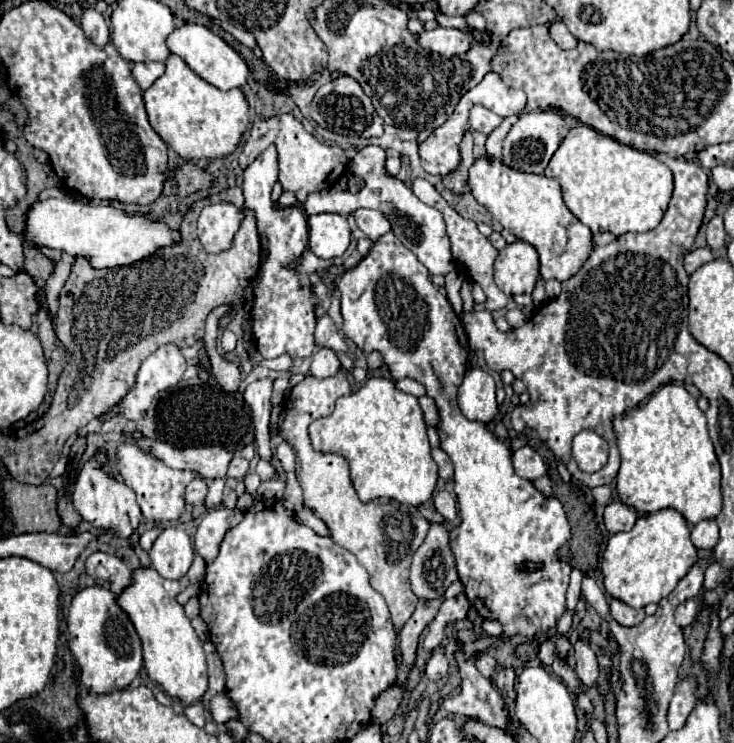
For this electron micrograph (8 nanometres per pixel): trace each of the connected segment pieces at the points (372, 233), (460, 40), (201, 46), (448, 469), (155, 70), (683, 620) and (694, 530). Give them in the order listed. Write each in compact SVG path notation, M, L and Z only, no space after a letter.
M358 208L352 212L356 226L372 240L376 242L380 236L390 232L390 222L380 210L370 210L370 208Z
M434 28L430 32L418 34L418 44L426 50L438 52L440 56L456 56L464 54L470 48L472 34L468 30L456 30L456 28Z
M184 24L180 28L174 28L174 32L168 34L166 46L170 54L180 56L202 80L208 84L220 88L220 90L230 90L230 88L240 88L246 84L248 78L248 66L240 58L236 50L232 50L220 36L210 32L206 26L200 24Z
M436 448L436 450L432 450L432 458L434 458L434 462L440 468L440 478L442 480L452 480L454 478L454 466L452 466L450 456L444 450Z
M140 62L140 64L134 64L134 68L132 68L132 76L142 90L146 90L162 74L164 74L162 62Z
M694 600L682 602L682 604L676 608L676 612L674 612L676 622L678 622L678 626L682 626L682 628L688 626L688 624L692 624L694 618L696 618L696 614L698 614L698 606L696 606Z
M702 520L690 528L692 544L702 550L712 550L718 542L718 526L714 520Z

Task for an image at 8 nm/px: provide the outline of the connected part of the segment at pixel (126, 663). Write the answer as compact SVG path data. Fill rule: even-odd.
M102 586L84 588L74 596L70 610L68 610L68 646L80 666L82 686L86 686L92 694L110 694L110 692L126 688L138 676L138 672L142 668L140 638L138 638L130 618L126 616L126 612L122 612L122 608L116 604L116 594Z

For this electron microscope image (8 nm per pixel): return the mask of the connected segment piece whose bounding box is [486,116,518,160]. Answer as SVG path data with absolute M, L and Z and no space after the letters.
M508 116L508 118L504 118L504 122L488 136L488 140L486 140L486 156L488 156L490 160L498 160L498 158L502 156L502 142L504 142L510 126L512 126L516 120L518 120L518 116Z

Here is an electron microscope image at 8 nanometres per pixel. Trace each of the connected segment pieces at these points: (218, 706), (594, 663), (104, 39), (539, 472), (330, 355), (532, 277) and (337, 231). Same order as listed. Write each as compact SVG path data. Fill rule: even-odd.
M216 694L210 700L210 714L212 714L216 724L224 724L230 718L238 718L238 714L236 714L236 710L226 694Z
M578 640L574 644L574 658L576 658L576 674L578 674L580 682L586 688L594 686L598 680L598 660L586 640Z
M92 6L84 8L82 28L84 28L86 36L88 36L94 44L98 44L98 46L108 44L108 40L110 40L110 30L108 30L108 24L106 24L104 16L102 16L96 8L92 8Z
M524 446L512 452L512 466L514 466L514 472L526 480L536 480L546 474L544 460L530 446Z
M320 348L314 356L312 356L312 364L310 364L310 374L316 378L330 378L340 370L340 360L336 356L334 350L330 348Z
M524 240L508 244L494 262L494 282L508 296L530 294L538 276L538 252Z
M330 212L308 216L308 238L310 250L318 258L328 260L342 256L350 244L350 226L346 216Z

